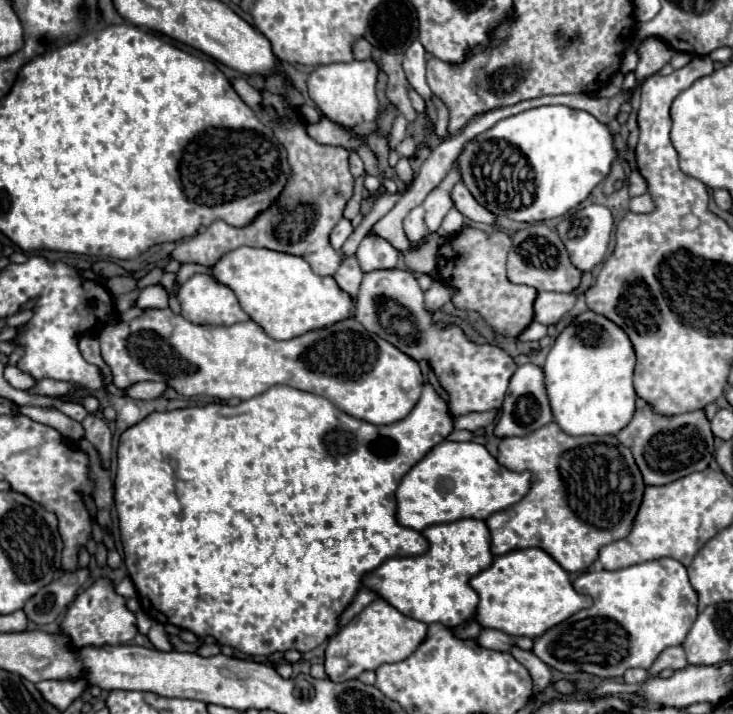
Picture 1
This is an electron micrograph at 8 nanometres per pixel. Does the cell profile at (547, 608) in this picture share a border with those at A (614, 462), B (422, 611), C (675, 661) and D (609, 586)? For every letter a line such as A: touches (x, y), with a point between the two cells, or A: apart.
A: touches (544, 552)
B: touches (474, 589)
C: apart
D: touches (571, 614)

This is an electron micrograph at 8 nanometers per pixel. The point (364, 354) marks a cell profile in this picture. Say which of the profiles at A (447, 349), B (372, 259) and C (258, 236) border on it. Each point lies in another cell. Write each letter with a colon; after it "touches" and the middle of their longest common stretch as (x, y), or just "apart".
A: touches (384, 339)
B: apart
C: apart

